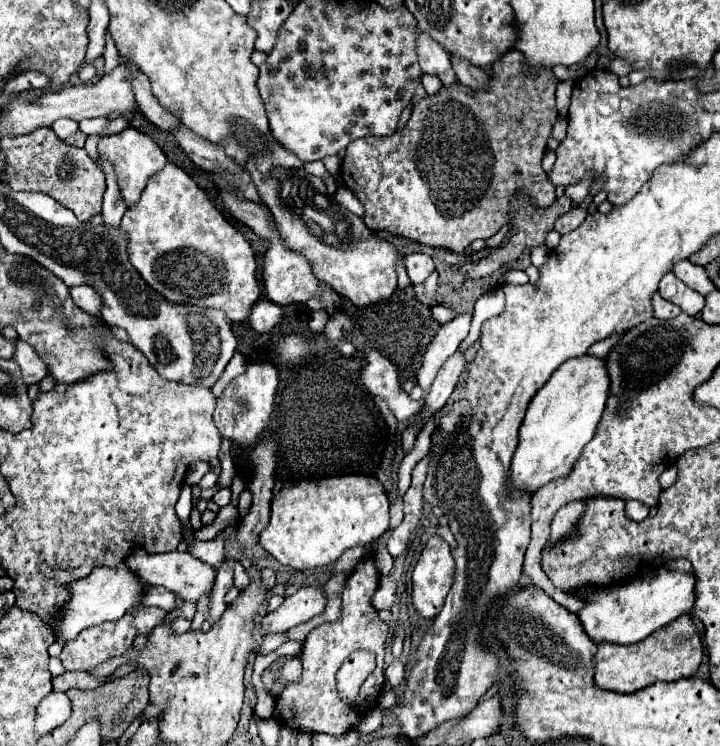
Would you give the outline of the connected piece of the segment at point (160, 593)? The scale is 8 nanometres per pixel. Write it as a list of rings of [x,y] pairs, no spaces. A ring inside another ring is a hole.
[[[151,587],[151,591],[143,593],[141,605],[157,605],[165,611],[171,611],[175,605],[175,595],[171,591],[163,591],[163,587]]]

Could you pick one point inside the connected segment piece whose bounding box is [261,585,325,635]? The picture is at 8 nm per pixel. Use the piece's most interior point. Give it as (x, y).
(308, 601)

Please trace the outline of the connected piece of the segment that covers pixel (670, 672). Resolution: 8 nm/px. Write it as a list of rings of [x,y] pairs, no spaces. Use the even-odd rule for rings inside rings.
[[[681,615],[667,627],[655,631],[651,637],[635,643],[635,645],[613,645],[601,643],[595,657],[595,683],[601,689],[617,691],[617,693],[633,693],[645,689],[657,681],[679,681],[685,677],[693,677],[699,669],[703,657],[701,635],[689,615]]]

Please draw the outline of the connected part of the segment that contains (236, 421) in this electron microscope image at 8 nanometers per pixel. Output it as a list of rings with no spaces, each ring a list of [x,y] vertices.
[[[253,363],[247,367],[245,373],[235,377],[223,391],[223,395],[217,399],[217,409],[215,409],[215,427],[219,429],[221,437],[243,445],[243,447],[253,447],[257,441],[263,437],[269,417],[273,413],[273,403],[275,403],[275,391],[277,391],[277,369],[271,363]]]

